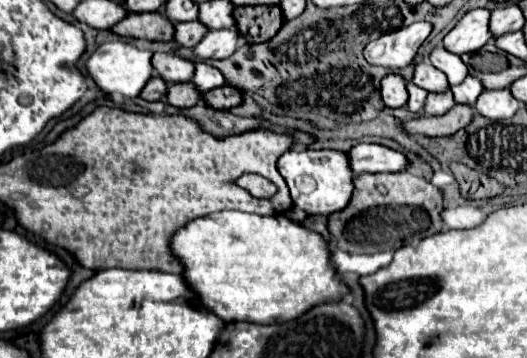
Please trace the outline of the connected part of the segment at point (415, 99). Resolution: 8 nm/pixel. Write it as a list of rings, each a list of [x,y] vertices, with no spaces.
[[[412,80],[408,82],[408,92],[410,92],[410,98],[408,98],[408,104],[406,104],[406,106],[408,106],[412,112],[420,112],[420,110],[424,108],[424,104],[426,104],[428,92],[426,92],[424,88],[416,86]]]

